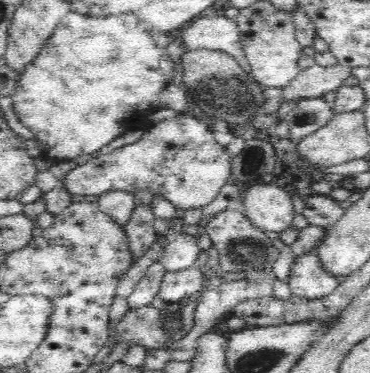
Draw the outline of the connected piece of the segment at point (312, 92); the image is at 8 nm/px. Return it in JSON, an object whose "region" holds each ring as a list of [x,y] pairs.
{"region":[[[339,63],[323,67],[315,64],[300,70],[296,78],[283,90],[284,101],[301,98],[321,98],[329,91],[336,91],[347,77],[351,77],[351,68]]]}

